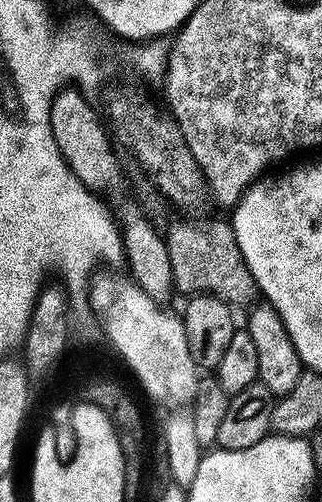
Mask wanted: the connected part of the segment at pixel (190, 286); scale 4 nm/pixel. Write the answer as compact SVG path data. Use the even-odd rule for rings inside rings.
M184 218L175 221L165 230L165 239L168 246L171 270L173 271L173 287L185 291L185 294L204 294L207 296L219 296L223 303L230 306L245 304L249 306L258 299L257 283L247 270L247 262L239 250L239 242L233 239L232 223L221 220L209 220L210 218Z

